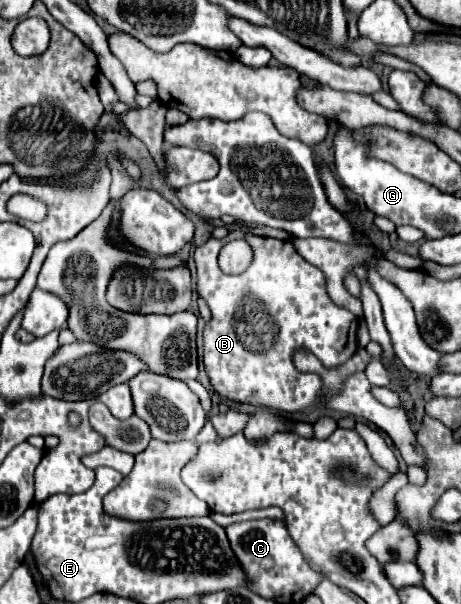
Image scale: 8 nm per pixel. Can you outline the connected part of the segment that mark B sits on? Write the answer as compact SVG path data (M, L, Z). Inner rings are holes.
M232 230L226 238L210 238L196 248L196 292L208 302L212 318L204 326L204 368L212 388L226 400L266 406L280 412L298 410L336 410L340 414L360 416L384 430L394 446L400 450L408 466L426 468L424 448L420 448L416 434L402 408L388 408L370 394L372 384L364 372L350 376L338 396L320 396L322 378L314 372L300 372L292 364L292 354L298 348L308 348L318 356L322 366L334 368L344 364L358 346L356 328L358 318L336 306L326 292L322 270L306 262L292 242L256 236L246 230ZM244 238L254 250L254 260L246 272L228 276L218 268L218 252L222 244Z

